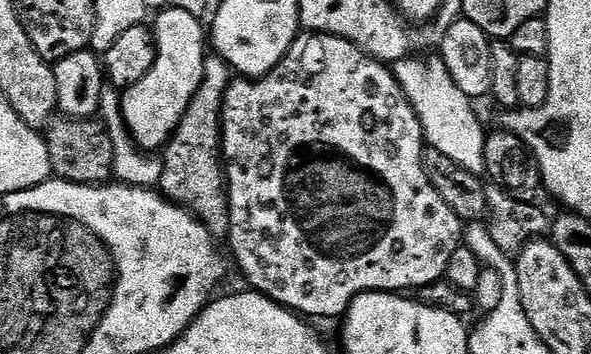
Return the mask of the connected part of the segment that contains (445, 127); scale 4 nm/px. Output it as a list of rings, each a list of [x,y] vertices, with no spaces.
[[[411,55],[403,61],[393,62],[392,72],[420,119],[425,144],[440,151],[440,155],[448,155],[451,163],[464,171],[485,174],[484,147],[488,133],[482,130],[482,121],[474,110],[475,102],[464,95],[456,83],[452,83],[452,75],[448,75],[448,67],[442,62],[441,56],[422,56],[426,57]]]

